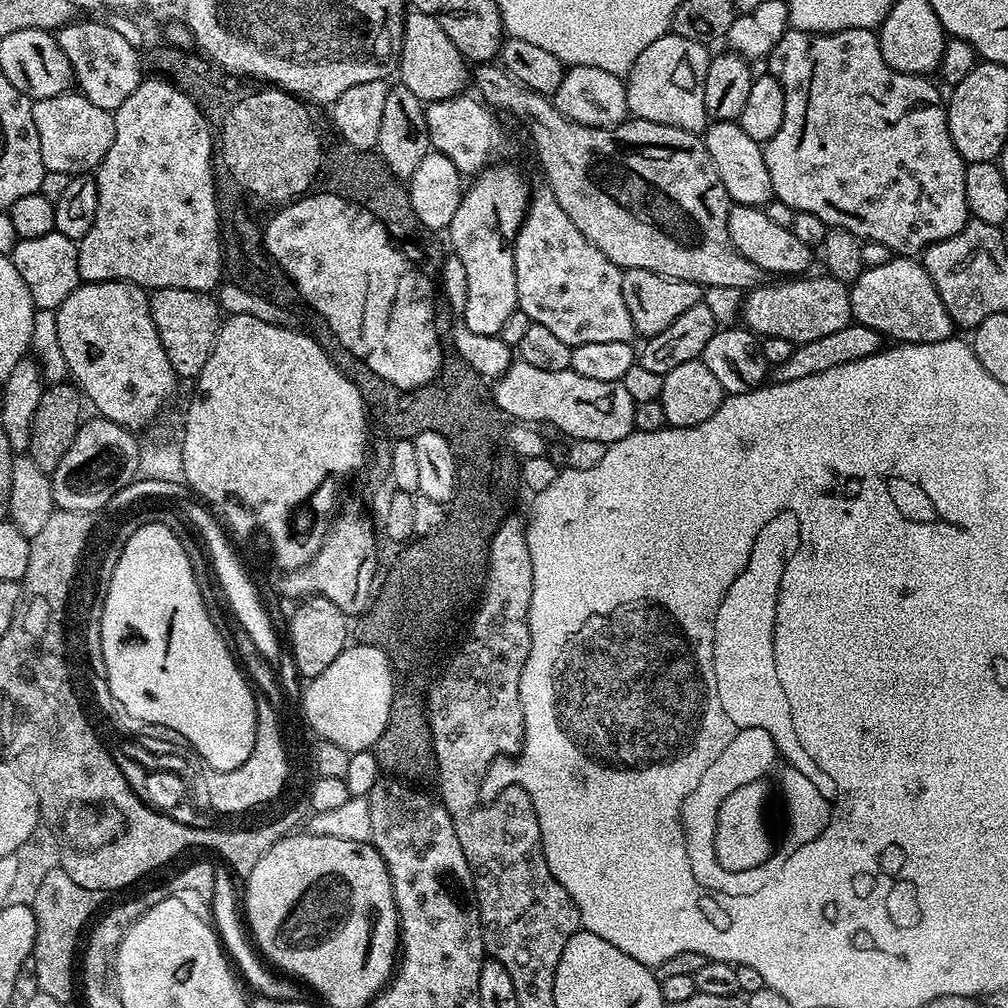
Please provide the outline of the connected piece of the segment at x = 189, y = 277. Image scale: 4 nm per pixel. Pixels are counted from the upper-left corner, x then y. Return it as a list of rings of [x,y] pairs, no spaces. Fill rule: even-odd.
[[[163,78],[141,79],[138,90],[118,106],[112,117],[114,122],[114,142],[110,142],[110,150],[106,150],[106,158],[102,158],[94,175],[98,186],[98,214],[94,214],[94,226],[90,226],[86,238],[78,242],[78,274],[81,281],[93,284],[107,280],[125,280],[137,284],[145,290],[158,288],[181,288],[195,292],[211,293],[221,283],[222,277],[222,245],[220,242],[220,211],[216,209],[216,181],[212,178],[212,145],[214,137],[208,119],[200,111],[191,98],[175,84]]]

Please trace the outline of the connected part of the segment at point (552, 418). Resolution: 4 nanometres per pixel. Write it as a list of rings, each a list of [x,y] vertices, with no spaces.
[[[513,362],[495,384],[496,406],[505,417],[514,416],[518,422],[554,422],[569,441],[593,440],[610,445],[634,431],[637,404],[621,381],[598,382],[595,378],[582,378],[582,374],[571,370],[551,372]]]

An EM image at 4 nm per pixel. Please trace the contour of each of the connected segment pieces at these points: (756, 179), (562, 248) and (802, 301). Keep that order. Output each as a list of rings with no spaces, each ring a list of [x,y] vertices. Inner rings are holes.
[[[718,120],[709,123],[702,133],[702,139],[714,166],[718,170],[718,178],[722,178],[722,186],[726,186],[726,194],[733,204],[763,208],[773,199],[770,170],[766,170],[766,158],[761,144],[754,142],[746,130],[735,120]]]
[[[543,191],[531,197],[528,215],[512,245],[518,307],[532,323],[546,326],[573,348],[586,342],[631,341],[637,330],[622,299],[622,269],[566,218],[566,210],[558,206],[552,191]]]
[[[827,274],[812,275],[780,282],[784,284],[766,282],[760,288],[753,288],[742,300],[743,327],[761,338],[786,338],[795,346],[815,342],[853,323],[849,285]]]

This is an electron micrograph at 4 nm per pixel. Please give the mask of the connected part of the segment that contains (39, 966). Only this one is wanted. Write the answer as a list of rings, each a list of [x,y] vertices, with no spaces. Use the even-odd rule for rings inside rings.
[[[55,866],[42,878],[38,892],[30,901],[36,919],[36,944],[32,947],[30,960],[36,969],[40,991],[50,994],[50,998],[58,998],[58,1002],[62,1002],[65,1006],[71,1005],[72,991],[75,988],[77,991],[78,988],[77,981],[75,984],[71,974],[68,973],[72,968],[72,959],[75,956],[77,959],[78,956],[76,943],[79,940],[81,943],[82,933],[97,915],[96,907],[103,900],[106,900],[105,893],[86,890],[86,886],[78,886],[78,882],[74,882],[74,878],[70,878],[70,874],[66,874],[63,867]]]

